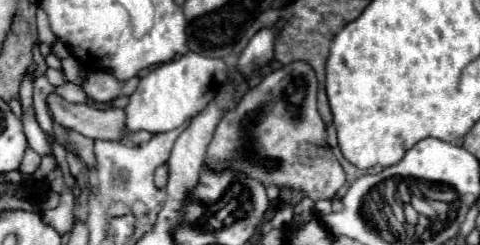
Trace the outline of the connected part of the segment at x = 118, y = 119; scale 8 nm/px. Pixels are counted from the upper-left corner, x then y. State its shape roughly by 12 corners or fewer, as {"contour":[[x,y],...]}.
{"contour":[[47,97],[53,119],[91,139],[121,141],[123,109]]}

